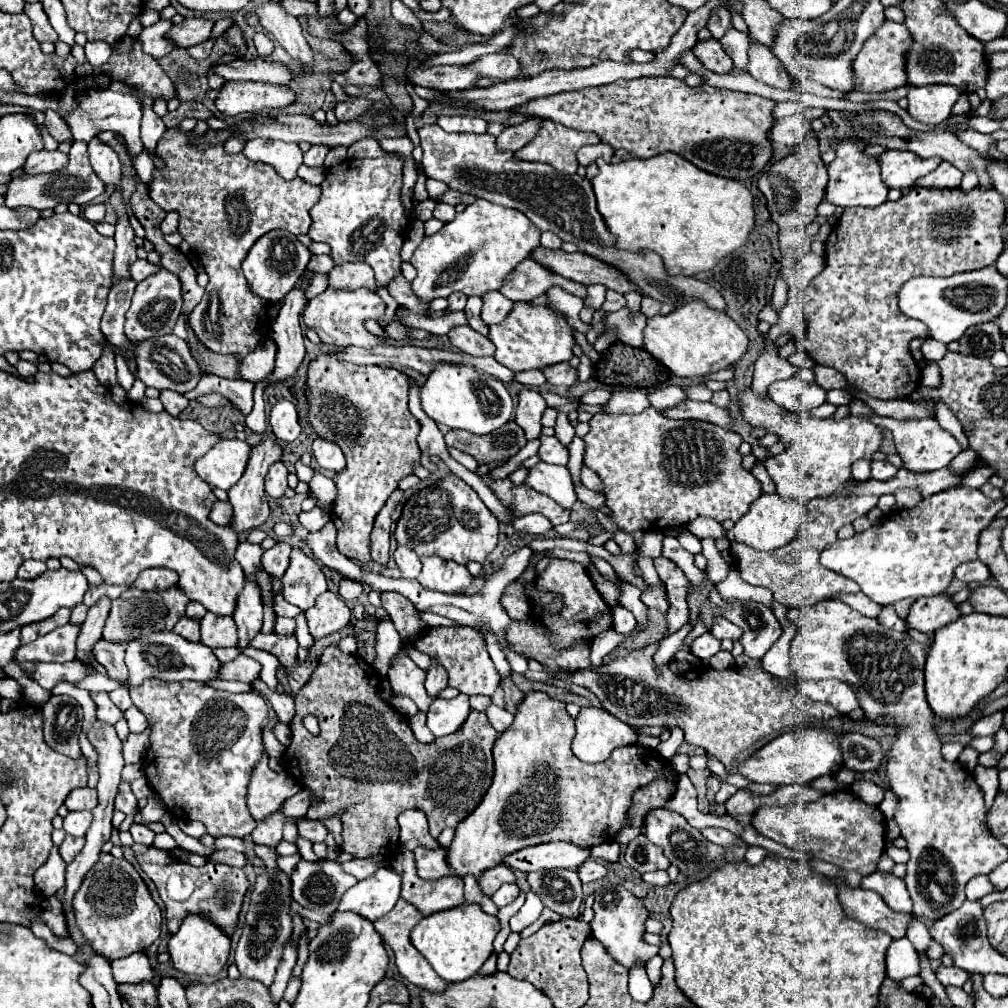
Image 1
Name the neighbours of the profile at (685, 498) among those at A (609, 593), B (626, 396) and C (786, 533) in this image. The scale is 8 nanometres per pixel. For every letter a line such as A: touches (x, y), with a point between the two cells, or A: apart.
A: apart
B: touches (627, 413)
C: touches (749, 508)

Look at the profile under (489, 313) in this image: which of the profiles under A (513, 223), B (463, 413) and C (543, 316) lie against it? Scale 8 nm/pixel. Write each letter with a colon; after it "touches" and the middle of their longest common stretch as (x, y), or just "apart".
A: touches (490, 290)
B: apart
C: touches (504, 316)

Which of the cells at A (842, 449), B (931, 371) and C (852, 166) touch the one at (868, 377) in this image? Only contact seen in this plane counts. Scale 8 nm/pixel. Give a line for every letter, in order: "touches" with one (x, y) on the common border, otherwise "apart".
A: apart
B: touches (921, 376)
C: touches (865, 206)

